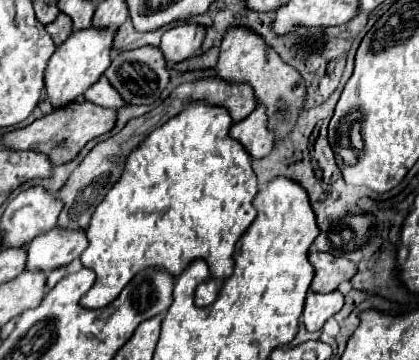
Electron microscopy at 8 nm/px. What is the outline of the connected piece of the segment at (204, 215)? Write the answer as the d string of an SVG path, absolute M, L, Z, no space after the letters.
M192 102L180 116L168 120L164 126L154 130L140 144L140 148L128 156L118 184L96 208L86 230L88 248L84 250L80 260L84 268L96 272L96 282L82 296L82 308L96 310L108 306L142 270L164 268L170 276L178 278L194 260L206 260L210 268L210 278L204 284L198 284L194 292L196 306L204 308L216 302L224 280L230 278L234 270L232 256L236 242L256 218L256 208L252 200L258 194L256 174L250 166L250 156L240 142L228 136L230 126L232 118L228 110L220 106L206 106L204 102Z

